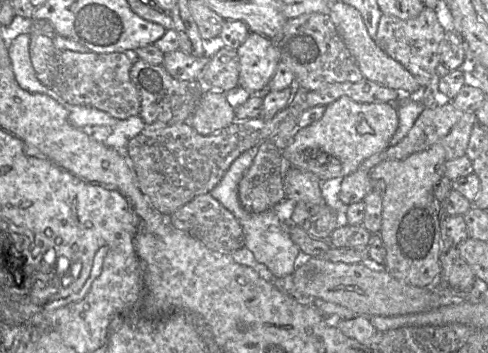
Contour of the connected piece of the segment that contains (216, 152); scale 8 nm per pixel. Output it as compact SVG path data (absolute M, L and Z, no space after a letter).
M294 89L288 106L272 118L235 119L229 126L212 135L200 135L189 122L146 124L142 132L132 138L126 147L126 157L143 195L158 212L169 217L196 196L208 194L237 157L267 140L288 116L290 108L305 100L308 90Z

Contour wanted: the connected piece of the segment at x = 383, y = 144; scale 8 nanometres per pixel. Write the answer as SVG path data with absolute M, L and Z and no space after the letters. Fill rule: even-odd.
M341 97L327 105L321 119L305 128L300 128L294 135L290 148L297 143L297 149L301 145L303 161L307 163L308 171L313 173L320 181L344 178L354 173L363 161L388 148L390 140L398 127L397 104L393 103L358 103L348 97ZM309 159L316 159L314 166Z

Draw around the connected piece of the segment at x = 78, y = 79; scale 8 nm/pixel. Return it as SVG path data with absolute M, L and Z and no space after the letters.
M57 51L55 78L49 88L69 104L91 106L118 120L127 119L140 114L140 94L130 77L133 61L134 57L124 52Z

